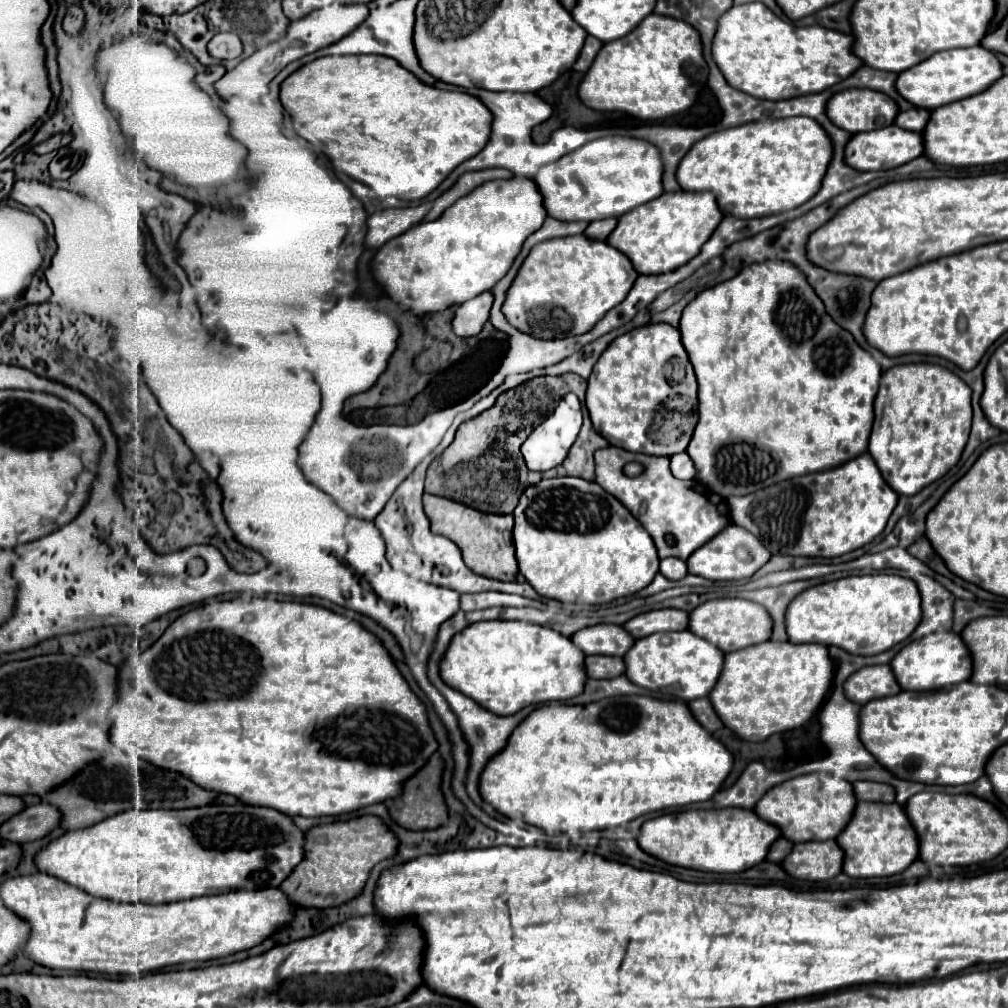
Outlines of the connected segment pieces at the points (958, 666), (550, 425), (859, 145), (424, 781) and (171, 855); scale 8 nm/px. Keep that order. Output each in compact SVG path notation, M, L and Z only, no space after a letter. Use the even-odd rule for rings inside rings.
M933 632L921 640L907 644L891 662L897 682L903 690L939 690L945 686L959 684L971 678L973 658L965 646L961 634L955 632Z
M565 394L565 398L561 398L559 406L555 408L555 412L543 422L539 424L527 438L527 442L521 446L521 452L525 456L527 468L529 470L551 470L555 466L559 466L563 462L563 458L567 456L571 444L575 442L575 436L579 432L579 422L581 422L581 404L579 398L575 394Z
M893 124L887 128L873 130L873 132L859 132L849 140L849 144L845 148L847 164L855 170L861 170L861 172L897 168L901 164L907 164L907 162L919 158L919 156L921 156L921 132L901 130Z
M435 754L427 762L427 766L423 766L413 778L405 782L403 794L399 798L387 800L391 818L409 830L433 830L437 826L443 826L447 818L447 810L445 810L445 798L441 794L441 776L443 776L443 760L439 754ZM419 808L421 808L421 814L419 814Z
M213 804L187 810L127 810L101 820L91 828L73 830L53 840L37 854L37 868L99 898L163 904L243 888L277 888L303 860L303 846L305 832L295 826L291 816L265 806Z

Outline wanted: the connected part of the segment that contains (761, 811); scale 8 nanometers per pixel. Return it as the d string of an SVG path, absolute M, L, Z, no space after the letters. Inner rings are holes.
M805 774L791 778L783 784L777 784L773 790L769 790L755 806L755 812L779 826L783 830L783 836L791 842L807 842L807 840L829 840L837 838L843 828L849 824L853 810L855 810L857 798L853 794L853 786L845 780L829 782L821 774Z

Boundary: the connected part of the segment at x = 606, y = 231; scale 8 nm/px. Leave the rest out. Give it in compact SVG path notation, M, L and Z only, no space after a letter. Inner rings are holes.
M605 218L605 222L591 222L585 234L595 240L607 240L607 236L615 230L615 226L617 226L617 218Z

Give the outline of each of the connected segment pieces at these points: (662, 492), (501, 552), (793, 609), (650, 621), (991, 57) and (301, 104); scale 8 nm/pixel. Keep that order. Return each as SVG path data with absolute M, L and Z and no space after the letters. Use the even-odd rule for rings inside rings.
M609 446L595 452L595 466L597 482L603 486L603 490L613 494L651 534L659 558L673 556L687 560L697 548L701 548L705 542L725 530L731 522L727 502L721 500L721 496L717 494L709 494L707 488L691 488L691 482L673 478L673 474L669 472L669 458L631 454L627 450ZM631 460L643 466L643 472L635 478L627 478L623 474L623 466ZM665 534L675 536L675 546L665 544Z
M423 494L423 510L431 522L431 532L453 540L461 548L465 564L475 574L493 578L493 580L503 580L503 582L515 580L519 568L517 568L513 544L507 544L503 538L503 532L505 532L503 516L485 514L479 510L467 508L465 504L457 504L455 500L445 500L441 496L431 496L431 494Z
M891 574L849 576L801 592L787 610L791 642L839 646L851 654L881 654L907 640L921 622L921 594L913 580Z
M663 608L651 610L645 614L635 616L625 624L625 628L635 638L645 638L655 632L673 632L673 630L687 630L689 626L689 612L677 608Z
M975 46L975 48L955 48L955 50L937 52L931 58L923 60L921 64L901 72L895 86L899 94L911 104L919 108L935 110L939 106L945 106L987 90L1001 76L1003 76L1003 64L999 62L999 58L993 52L985 50L983 46Z
M367 54L367 56L323 56L323 58L317 58L309 64L305 64L303 68L293 72L281 84L281 102L293 118L295 132L299 136L303 136L307 142L311 142L313 146L317 146L321 152L325 152L331 158L331 162L337 170L345 172L347 176L351 176L359 182L363 182L365 186L375 190L375 194L383 194L383 198L395 196L399 200L421 200L427 194L431 194L461 162L465 162L465 160L469 160L469 158L473 158L475 154L481 152L481 148L489 140L489 134L491 134L489 126L493 122L493 114L489 114L487 106L479 98L475 98L467 92L461 92L461 90L441 90L441 88L435 88L435 86L427 86L421 80L417 80L413 76L413 72L405 70L397 60L393 60L389 56L371 56L371 54Z

